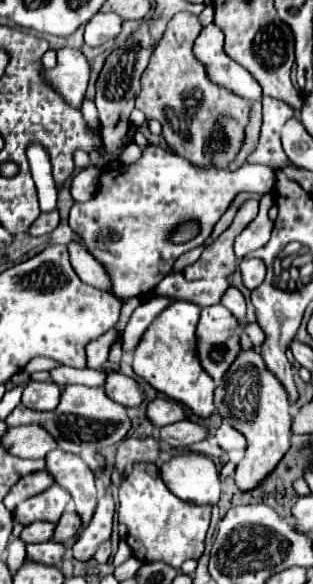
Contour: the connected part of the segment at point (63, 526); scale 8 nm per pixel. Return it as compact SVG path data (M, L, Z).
M65 512L65 514L61 516L61 520L57 522L53 540L55 540L55 542L69 542L71 538L77 536L79 528L81 528L79 514L77 514L77 512Z

